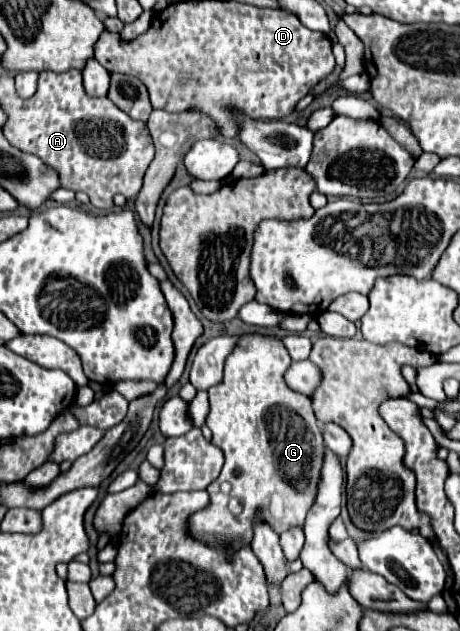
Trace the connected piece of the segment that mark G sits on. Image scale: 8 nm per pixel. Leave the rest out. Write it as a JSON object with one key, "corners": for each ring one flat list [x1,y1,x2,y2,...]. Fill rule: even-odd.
{"corners":[[247,334,241,338,239,346,235,346,231,358,227,358,223,382,209,390,211,412,207,416,207,426,213,432,211,442,225,454,225,466,219,478,207,486,209,504,189,516,189,534,211,548,225,550,227,558,251,544,255,518,267,522,277,534,295,526,303,528,305,516,317,496,325,442,309,398,285,384,283,376,289,366,291,356,279,338],[275,424,289,424,289,432,277,432,281,428]]}

